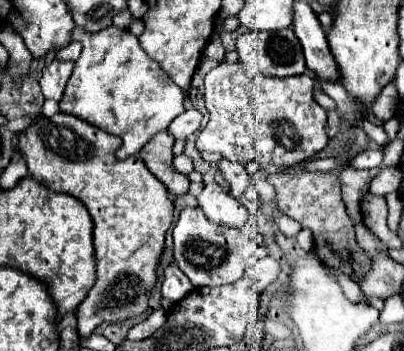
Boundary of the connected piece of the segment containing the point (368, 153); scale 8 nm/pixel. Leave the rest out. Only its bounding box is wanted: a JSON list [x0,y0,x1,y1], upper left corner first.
[350,148,384,170]

